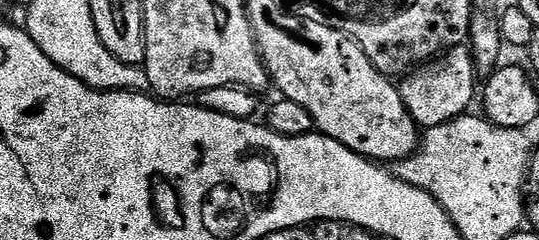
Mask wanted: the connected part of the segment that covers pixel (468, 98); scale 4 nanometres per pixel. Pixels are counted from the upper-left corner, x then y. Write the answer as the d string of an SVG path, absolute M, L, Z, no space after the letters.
M466 45L455 46L442 56L410 71L398 83L399 95L420 128L440 126L468 113L467 105L477 98L475 58Z

